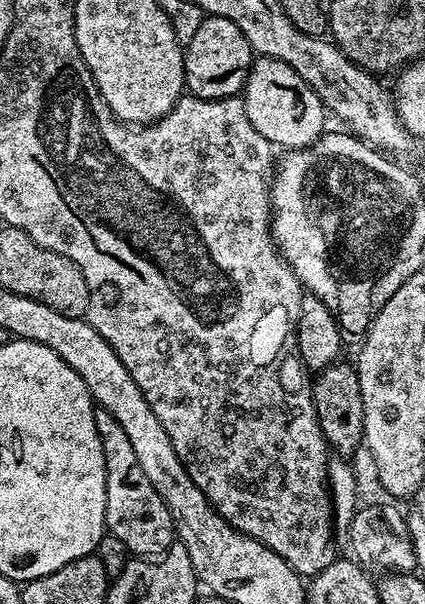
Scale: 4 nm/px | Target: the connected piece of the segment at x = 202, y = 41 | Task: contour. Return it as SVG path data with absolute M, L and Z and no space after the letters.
M204 16L201 27L197 27L193 39L189 39L183 55L186 92L201 99L238 97L243 92L243 82L247 79L252 60L252 47L245 35L241 35L237 23L224 17Z

